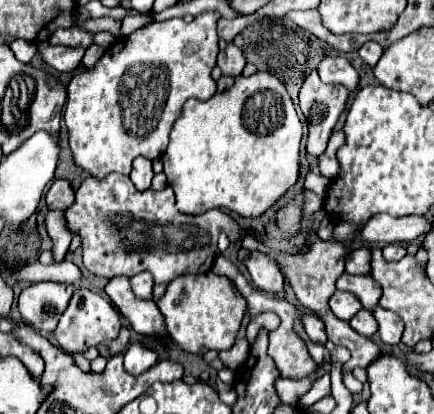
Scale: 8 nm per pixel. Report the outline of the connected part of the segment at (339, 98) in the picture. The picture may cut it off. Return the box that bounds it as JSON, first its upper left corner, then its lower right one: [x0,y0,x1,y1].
[299,71,347,157]

